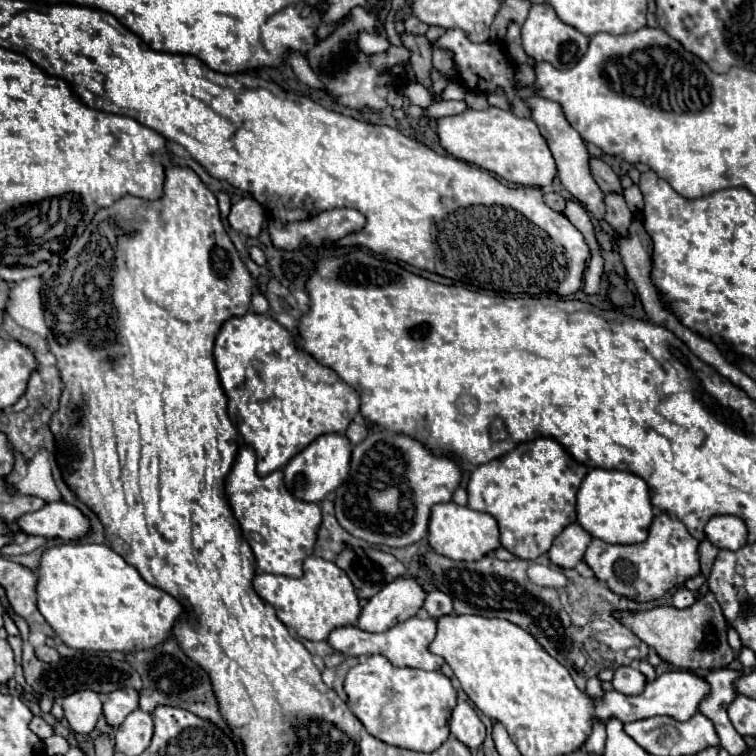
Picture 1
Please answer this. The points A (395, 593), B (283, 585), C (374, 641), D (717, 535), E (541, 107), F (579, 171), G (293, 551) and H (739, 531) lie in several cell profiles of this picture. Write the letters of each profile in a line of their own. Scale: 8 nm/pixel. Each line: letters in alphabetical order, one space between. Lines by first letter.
A
B
C
D H
E F
G

